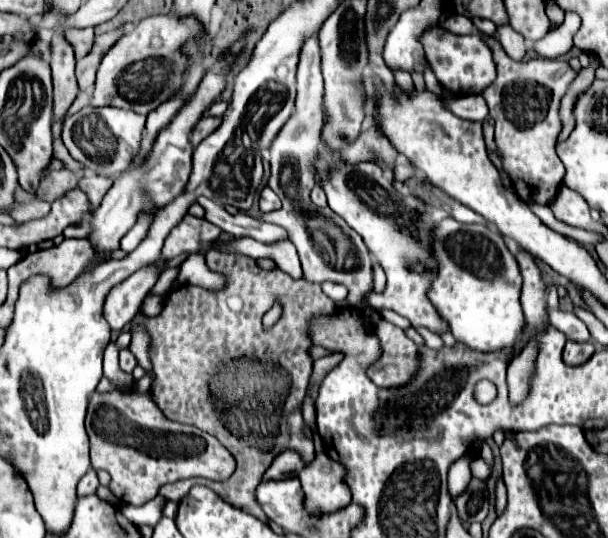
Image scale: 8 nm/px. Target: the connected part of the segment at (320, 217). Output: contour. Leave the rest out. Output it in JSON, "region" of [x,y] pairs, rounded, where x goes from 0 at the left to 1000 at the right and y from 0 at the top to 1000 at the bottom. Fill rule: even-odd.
{"region":[[[520,65],[503,72],[493,117],[490,117],[490,143],[487,143],[487,199],[480,221],[467,229],[461,251],[447,262],[444,273],[444,333],[441,348],[464,370],[464,385],[457,392],[431,400],[434,411],[454,414],[474,429],[477,448],[487,455],[490,474],[497,481],[500,519],[516,526],[549,522],[569,533],[589,533],[586,522],[599,519],[599,533],[615,530],[612,511],[612,474],[602,463],[595,441],[576,426],[566,407],[559,407],[543,385],[520,385],[510,374],[510,355],[520,336],[520,292],[526,281],[526,243],[530,243],[530,173],[533,151],[526,136],[526,91]],[[464,310],[484,310],[484,325],[477,336],[464,340]],[[605,519],[605,522],[602,522]]]}

